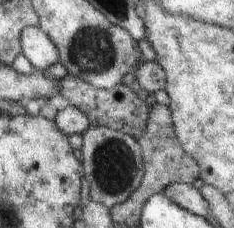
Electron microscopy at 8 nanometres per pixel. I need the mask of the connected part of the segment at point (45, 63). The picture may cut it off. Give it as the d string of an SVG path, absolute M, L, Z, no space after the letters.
M39 25L22 29L20 43L21 54L35 70L46 71L58 62L58 50L54 42Z

